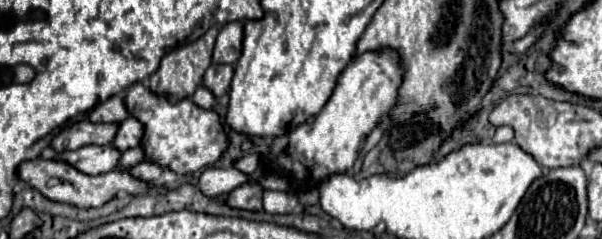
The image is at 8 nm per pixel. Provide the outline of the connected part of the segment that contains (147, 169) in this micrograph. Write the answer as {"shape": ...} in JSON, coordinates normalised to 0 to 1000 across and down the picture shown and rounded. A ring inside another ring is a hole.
{"shape":[[[231,678],[231,686],[224,686],[221,703],[214,703],[211,720],[214,720],[221,745],[228,745],[228,753],[251,762],[251,753],[264,745],[271,711],[267,711],[261,686],[251,686],[251,678]]]}

